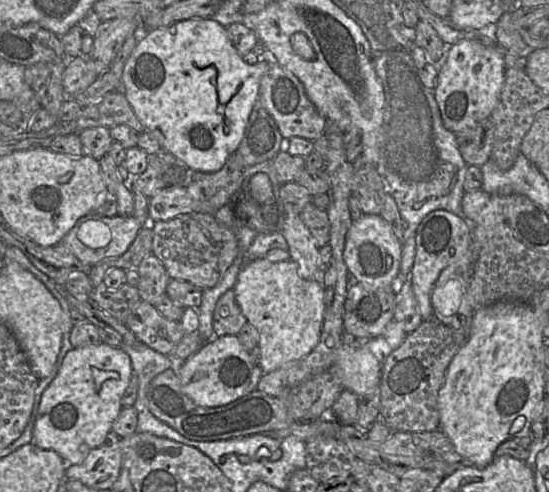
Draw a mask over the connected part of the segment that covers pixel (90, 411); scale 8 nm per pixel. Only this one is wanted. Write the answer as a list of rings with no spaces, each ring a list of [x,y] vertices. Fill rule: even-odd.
[[[105,343],[72,348],[65,355],[57,376],[42,394],[31,443],[42,449],[54,450],[67,465],[81,464],[89,452],[99,447],[112,431],[113,424],[123,408],[121,399],[132,375],[131,359],[121,348]]]

